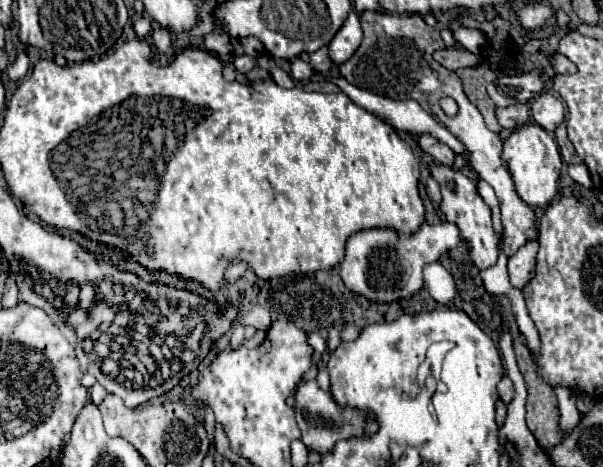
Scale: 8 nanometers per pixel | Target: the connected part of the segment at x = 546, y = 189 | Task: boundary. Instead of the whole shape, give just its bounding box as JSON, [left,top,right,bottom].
[503,122,563,206]

